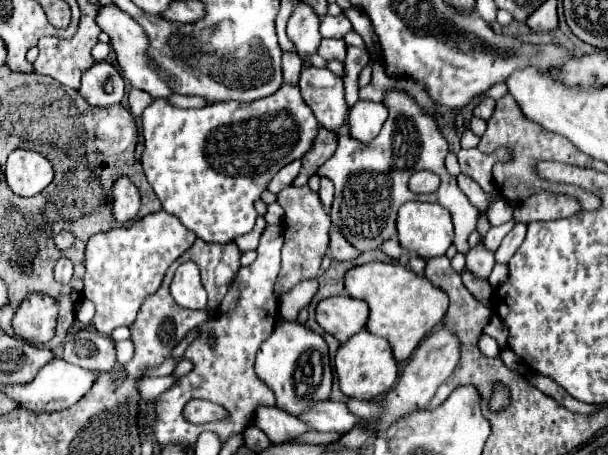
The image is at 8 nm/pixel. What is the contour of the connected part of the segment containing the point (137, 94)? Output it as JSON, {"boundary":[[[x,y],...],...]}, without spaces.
{"boundary":[[[130,89],[128,93],[128,101],[130,101],[130,111],[134,117],[140,117],[142,111],[152,103],[152,97],[140,89]]]}

